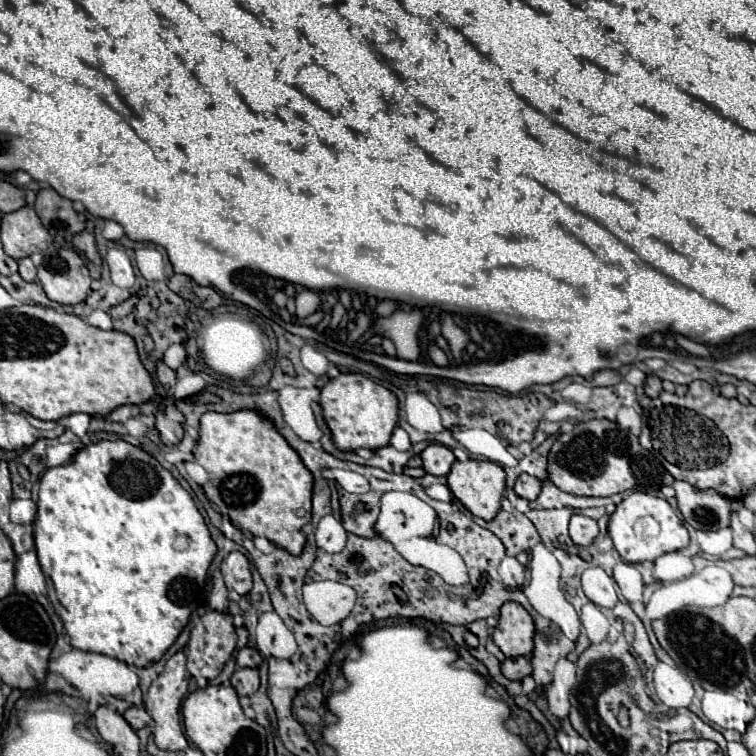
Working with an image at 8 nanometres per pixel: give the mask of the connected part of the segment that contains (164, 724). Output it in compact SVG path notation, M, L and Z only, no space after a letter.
M178 651L168 659L168 663L166 663L164 671L158 675L158 679L152 681L152 685L148 689L148 699L144 703L146 711L154 719L154 741L164 751L184 751L184 749L188 749L188 741L186 741L186 737L182 733L182 727L180 727L180 705L182 705L182 699L186 697L186 691L188 691L186 655L182 651Z

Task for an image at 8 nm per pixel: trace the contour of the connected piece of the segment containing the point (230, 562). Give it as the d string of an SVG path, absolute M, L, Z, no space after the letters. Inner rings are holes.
M234 551L230 553L222 565L222 575L226 581L228 589L234 589L238 595L246 595L252 589L252 573L250 573L250 563L246 555Z

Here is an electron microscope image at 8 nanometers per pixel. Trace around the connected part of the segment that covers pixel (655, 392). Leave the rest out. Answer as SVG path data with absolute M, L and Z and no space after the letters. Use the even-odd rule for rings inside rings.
M648 375L646 377L646 387L644 387L644 393L650 397L650 399L656 399L660 393L662 393L662 381L656 377L656 375Z

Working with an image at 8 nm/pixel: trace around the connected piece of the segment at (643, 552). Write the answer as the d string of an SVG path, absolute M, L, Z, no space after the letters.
M642 491L630 493L616 507L616 511L610 515L610 521L608 521L608 535L614 541L614 549L628 563L654 561L664 553L680 551L680 549L688 547L688 541L690 541L684 521L674 513L674 509L668 505L668 501L646 495Z

